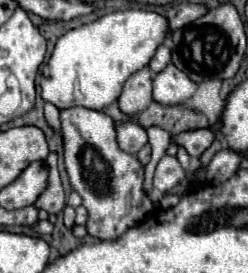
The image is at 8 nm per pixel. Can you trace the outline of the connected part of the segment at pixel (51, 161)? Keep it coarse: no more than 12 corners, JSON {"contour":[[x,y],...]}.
{"contour":[[58,156],[46,159],[48,186],[36,200],[36,208],[60,214],[66,193],[58,178]]}

